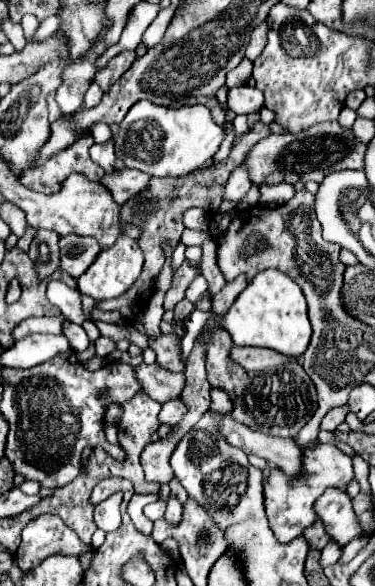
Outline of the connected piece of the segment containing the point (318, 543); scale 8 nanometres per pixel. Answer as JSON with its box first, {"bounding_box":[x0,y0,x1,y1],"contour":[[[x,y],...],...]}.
{"bounding_box":[303,521,331,551],"contour":[[[317,521],[303,531],[303,537],[307,539],[309,547],[311,549],[317,549],[317,551],[321,551],[331,541],[331,539],[327,539],[327,533],[323,531],[323,525],[319,525]]]}

